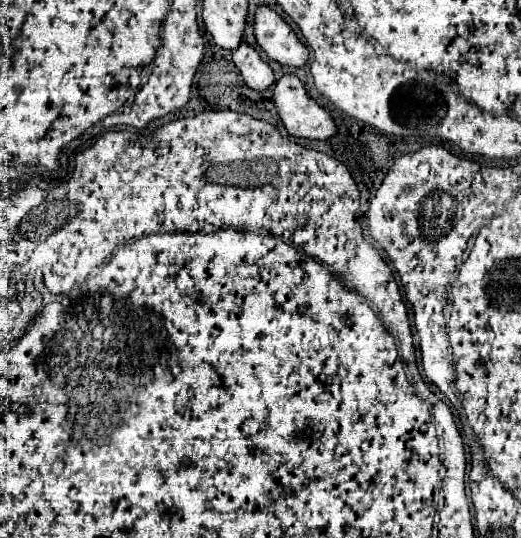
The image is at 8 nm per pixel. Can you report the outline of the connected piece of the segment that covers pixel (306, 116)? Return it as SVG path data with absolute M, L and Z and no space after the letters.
M283 74L271 88L277 112L291 136L327 140L337 132L333 118L311 98L307 98L297 76Z

